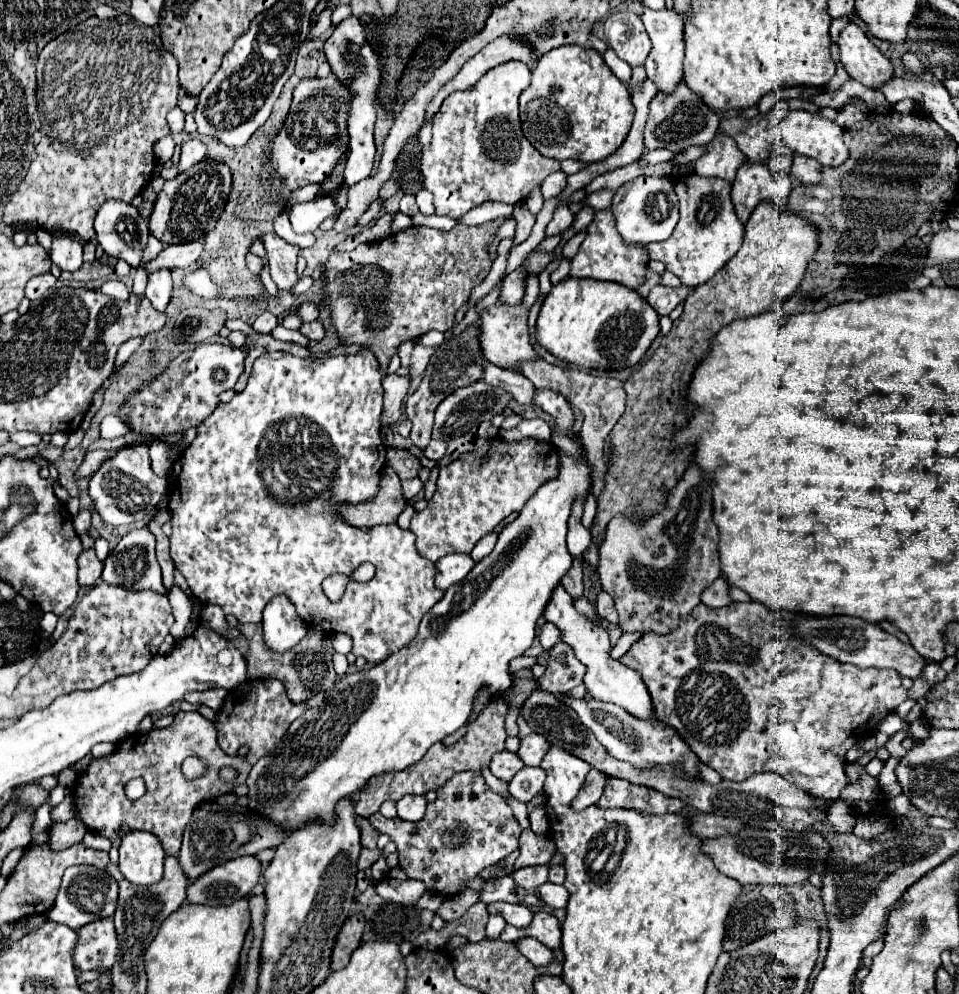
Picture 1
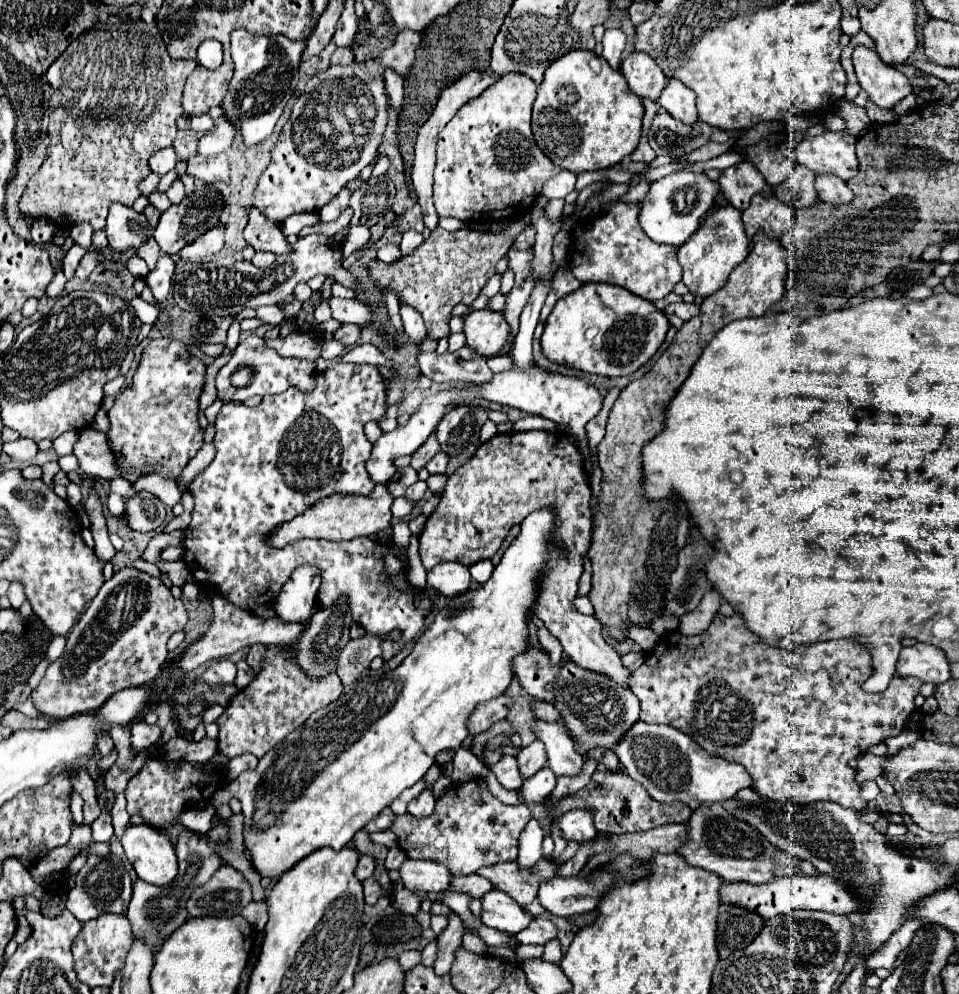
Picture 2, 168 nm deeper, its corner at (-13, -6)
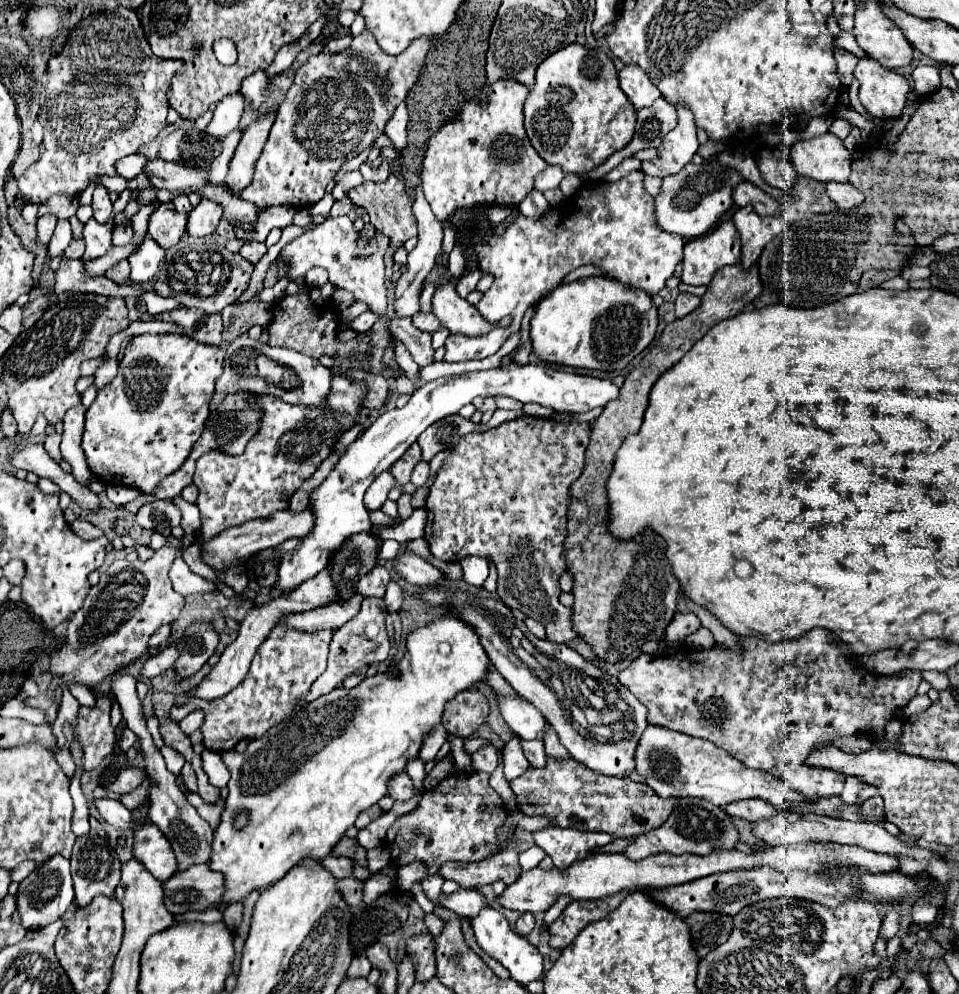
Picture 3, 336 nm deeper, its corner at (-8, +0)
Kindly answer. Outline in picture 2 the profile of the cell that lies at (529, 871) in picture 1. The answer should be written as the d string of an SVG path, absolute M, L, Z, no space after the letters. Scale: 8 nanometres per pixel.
M545 858L539 860L531 870L517 870L517 862L503 862L483 868L479 874L491 880L495 888L515 898L521 906L527 906L537 898L539 886L557 876L557 866Z

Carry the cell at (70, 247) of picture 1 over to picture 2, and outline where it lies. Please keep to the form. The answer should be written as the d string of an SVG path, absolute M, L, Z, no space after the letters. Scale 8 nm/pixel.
M77 224L69 232L69 236L73 238L73 242L79 244L79 246L83 246L85 250L91 246L91 234L93 234L93 228L89 224Z

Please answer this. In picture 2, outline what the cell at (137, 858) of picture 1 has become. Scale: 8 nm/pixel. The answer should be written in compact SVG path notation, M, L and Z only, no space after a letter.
M129 824L123 840L127 860L133 864L137 876L155 886L169 884L177 874L175 848L165 834L159 834L149 824Z

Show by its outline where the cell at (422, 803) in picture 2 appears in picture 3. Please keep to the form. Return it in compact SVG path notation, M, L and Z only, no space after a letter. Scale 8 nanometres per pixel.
M396 772L390 782L388 782L388 796L394 798L394 800L408 800L412 798L416 792L414 792L414 784L410 780L410 776L406 772Z

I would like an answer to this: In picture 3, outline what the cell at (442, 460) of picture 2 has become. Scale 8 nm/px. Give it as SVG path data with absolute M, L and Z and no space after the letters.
M418 462L416 468L414 468L414 472L412 472L412 480L410 482L420 488L420 486L424 486L428 474L430 474L430 466L426 462Z

